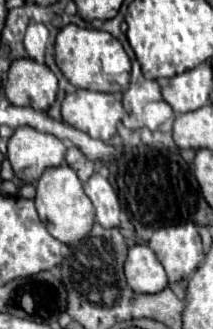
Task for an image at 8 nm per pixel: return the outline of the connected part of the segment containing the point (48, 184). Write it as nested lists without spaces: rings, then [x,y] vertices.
[[[57,165],[43,171],[43,175],[37,181],[37,197],[35,197],[37,211],[41,219],[47,223],[49,233],[59,239],[61,243],[75,243],[81,241],[85,235],[89,235],[93,223],[95,223],[95,209],[91,199],[83,191],[83,183],[79,181],[77,173],[69,165]]]

